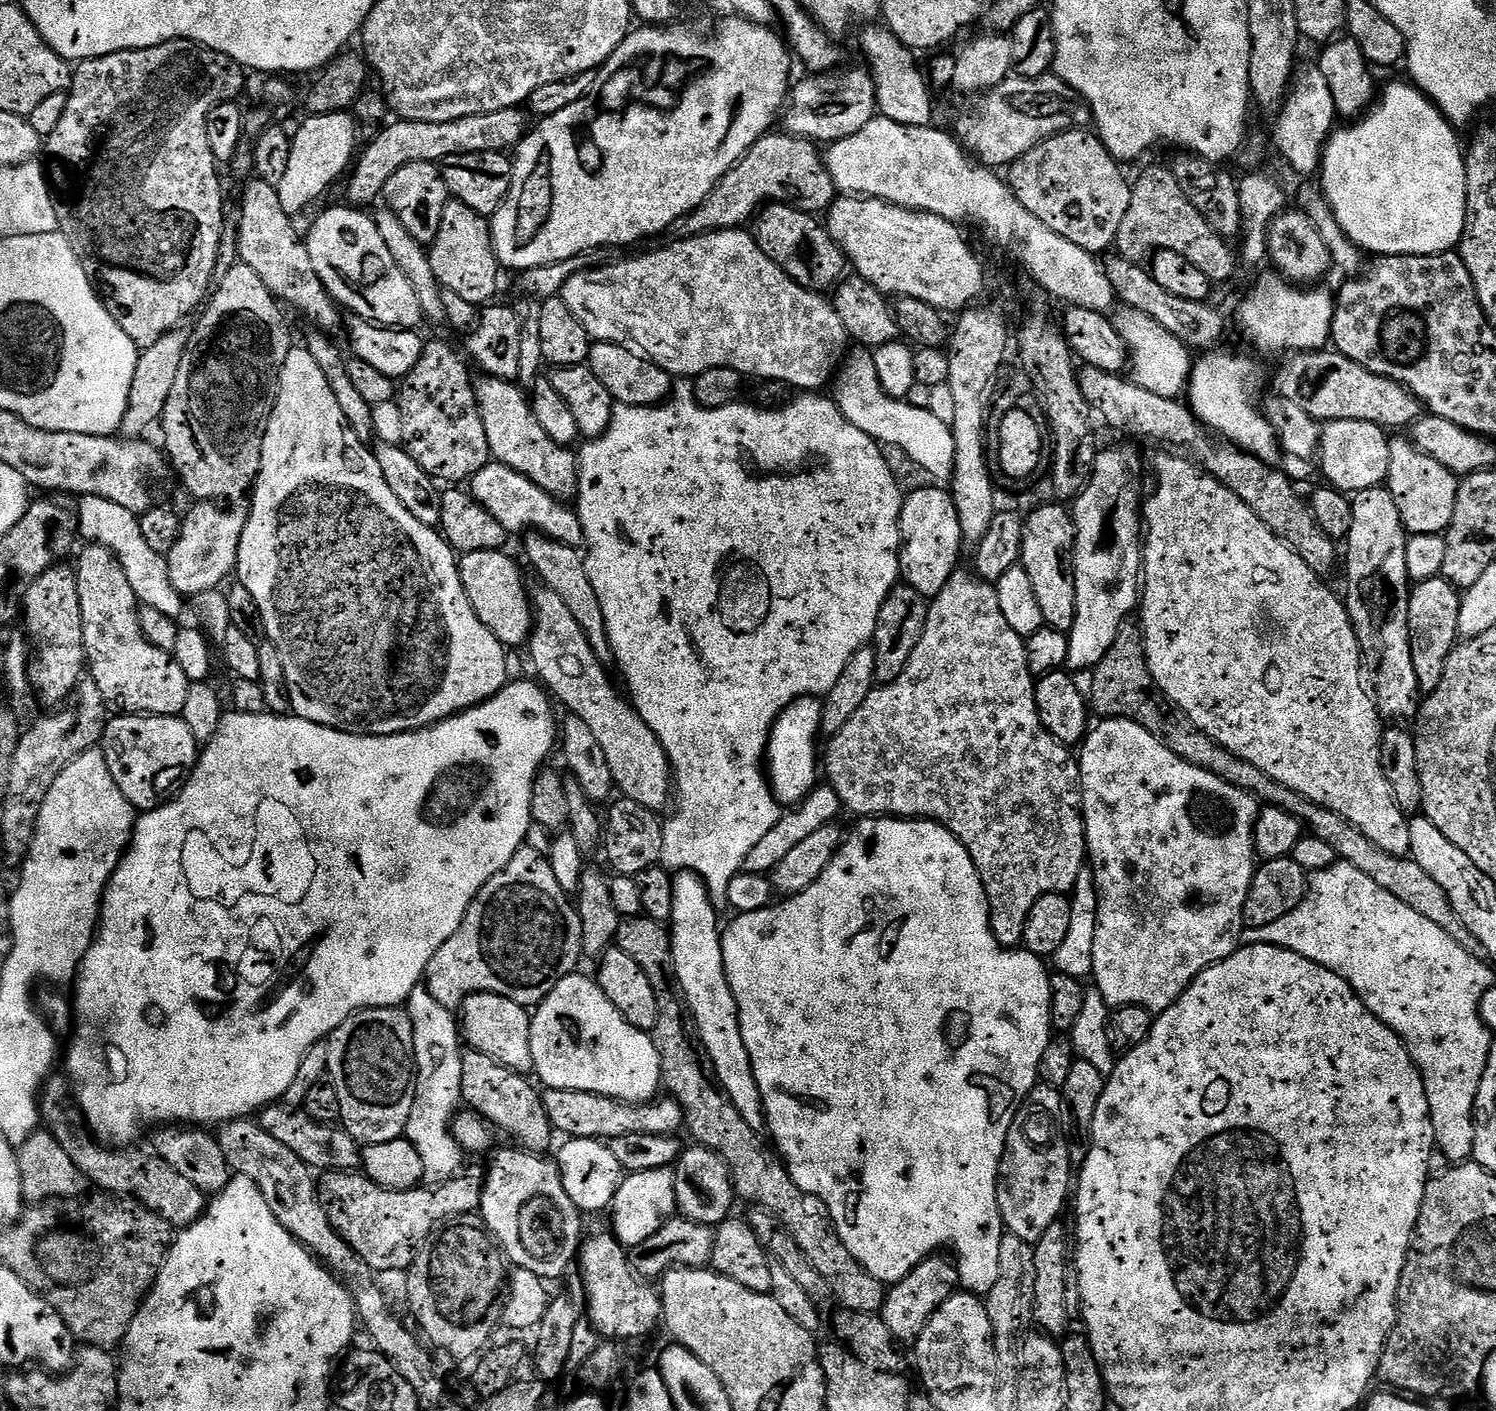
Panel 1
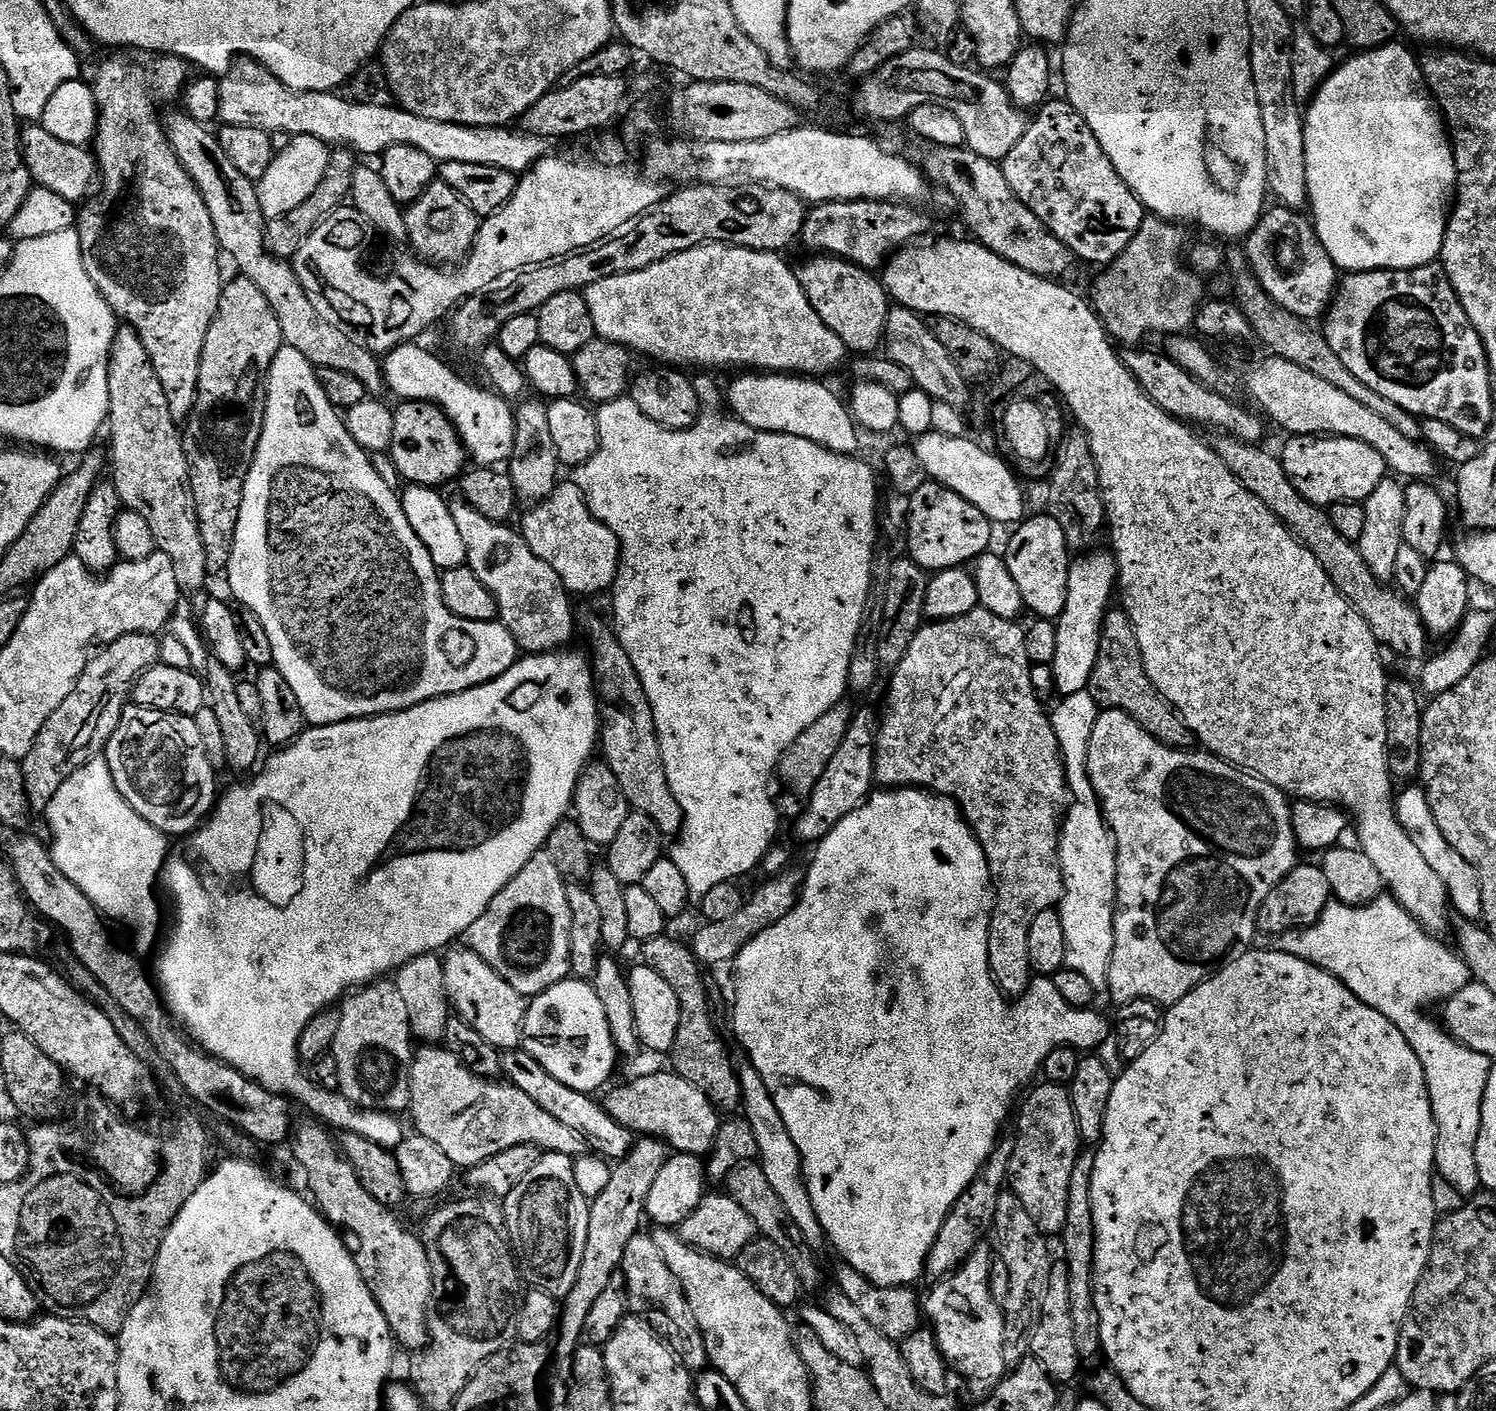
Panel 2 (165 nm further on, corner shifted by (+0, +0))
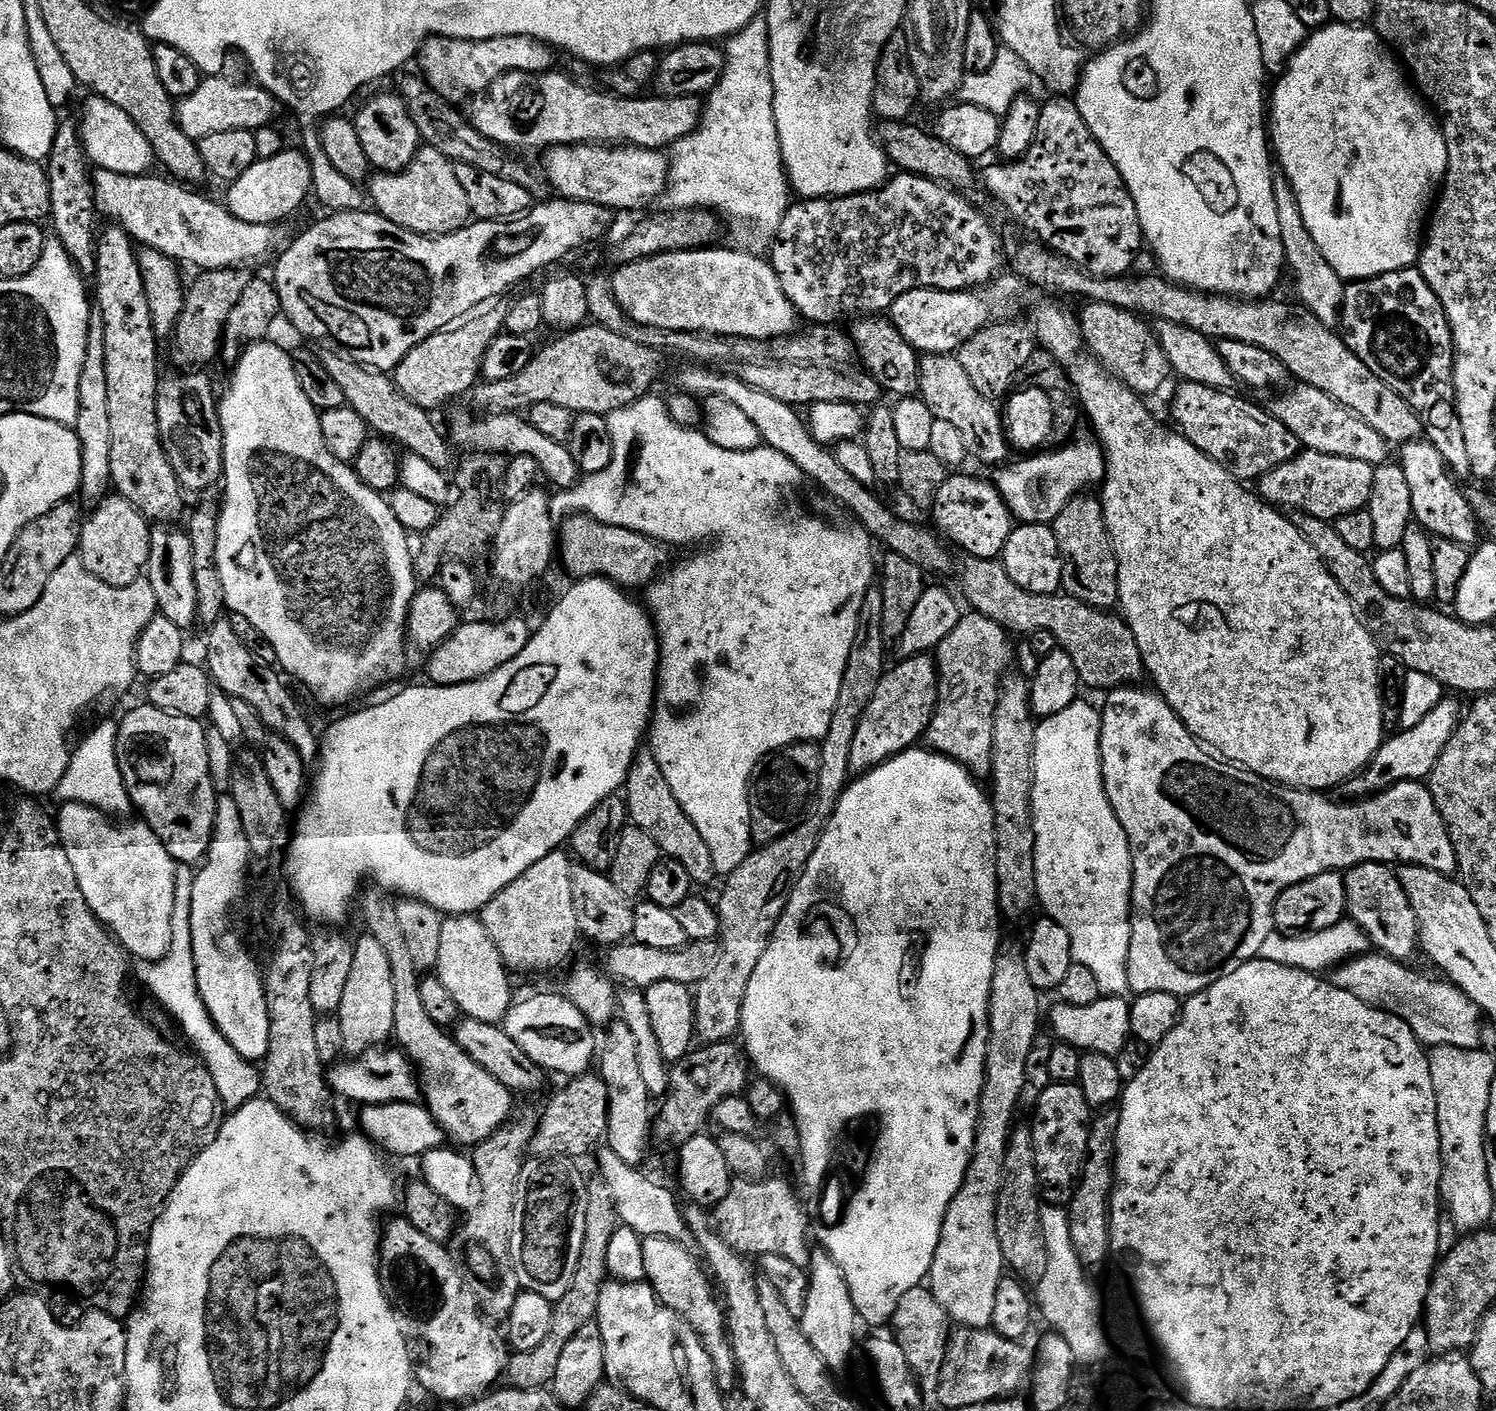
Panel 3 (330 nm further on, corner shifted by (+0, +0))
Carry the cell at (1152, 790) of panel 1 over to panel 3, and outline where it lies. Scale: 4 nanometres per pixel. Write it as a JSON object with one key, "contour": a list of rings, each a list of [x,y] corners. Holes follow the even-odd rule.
{"contour":[[[1129,686],[1113,688],[1102,703],[1100,714],[1100,757],[1102,758],[1102,778],[1106,798],[1110,806],[1114,806],[1114,814],[1118,822],[1122,822],[1122,830],[1126,830],[1126,838],[1132,855],[1132,933],[1130,934],[1130,958],[1128,959],[1128,977],[1133,993],[1174,994],[1187,998],[1206,990],[1218,978],[1238,970],[1248,960],[1257,959],[1262,950],[1262,942],[1273,931],[1272,911],[1276,899],[1290,886],[1302,882],[1306,878],[1314,878],[1323,872],[1347,870],[1358,864],[1387,864],[1389,866],[1407,866],[1417,864],[1423,868],[1434,870],[1443,876],[1455,877],[1456,851],[1454,842],[1448,833],[1446,822],[1440,817],[1431,792],[1423,783],[1396,784],[1377,796],[1368,800],[1353,800],[1351,802],[1335,802],[1331,804],[1327,795],[1320,792],[1309,792],[1303,788],[1287,788],[1284,784],[1275,784],[1273,780],[1262,778],[1253,772],[1213,754],[1201,744],[1191,730],[1176,716],[1176,711],[1165,702],[1163,696],[1155,690],[1140,688],[1144,686]]]}

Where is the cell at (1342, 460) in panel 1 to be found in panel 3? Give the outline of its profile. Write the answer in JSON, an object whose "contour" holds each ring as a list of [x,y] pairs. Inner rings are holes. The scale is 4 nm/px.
{"contour":[[[1302,450],[1290,462],[1260,477],[1258,495],[1261,500],[1281,509],[1305,512],[1307,516],[1335,522],[1342,514],[1368,507],[1375,473],[1373,465],[1358,462],[1358,458],[1338,458],[1334,454]]]}

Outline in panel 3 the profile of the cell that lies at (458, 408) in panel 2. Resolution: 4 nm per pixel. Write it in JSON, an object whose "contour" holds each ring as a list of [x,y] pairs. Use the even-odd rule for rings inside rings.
{"contour":[[[487,414],[481,415],[480,420],[467,420],[464,416],[456,416],[452,420],[452,436],[450,432],[450,440],[457,449],[468,448],[464,450],[471,450],[472,452],[494,452],[497,454],[507,454],[509,457],[514,456],[529,456],[538,462],[543,479],[549,480],[553,484],[553,489],[567,490],[575,488],[582,479],[582,473],[578,462],[574,462],[574,454],[570,454],[567,444],[559,444],[552,441],[551,438],[546,438],[546,434],[538,434],[538,430],[534,430],[532,425],[528,423],[527,419],[520,414],[505,414],[502,416],[489,416]]]}

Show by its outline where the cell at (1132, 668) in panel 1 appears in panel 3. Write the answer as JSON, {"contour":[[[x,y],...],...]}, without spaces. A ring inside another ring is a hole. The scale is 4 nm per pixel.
{"contour":[[[965,555],[963,559],[961,564],[959,561],[958,572],[960,568],[960,584],[964,587],[965,596],[963,599],[972,603],[971,611],[982,613],[1012,634],[1032,632],[1036,627],[1045,628],[1060,643],[1057,645],[1066,654],[1070,654],[1074,670],[1078,670],[1078,678],[1085,689],[1126,688],[1145,679],[1144,659],[1138,650],[1132,627],[1119,615],[1091,608],[1089,604],[1083,604],[1078,598],[1067,594],[1051,596],[1022,590],[1018,582],[1008,577],[999,559],[983,560],[970,555]]]}

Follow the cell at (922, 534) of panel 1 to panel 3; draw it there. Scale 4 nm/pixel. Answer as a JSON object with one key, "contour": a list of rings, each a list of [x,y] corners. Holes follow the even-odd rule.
{"contour":[[[960,474],[949,475],[937,490],[934,502],[930,506],[933,520],[931,523],[949,545],[957,544],[962,550],[961,553],[983,560],[995,560],[1003,553],[1006,538],[1010,538],[1012,533],[1012,511],[1009,510],[1008,503],[1001,496],[995,483],[988,481],[987,484],[976,476],[956,475]]]}

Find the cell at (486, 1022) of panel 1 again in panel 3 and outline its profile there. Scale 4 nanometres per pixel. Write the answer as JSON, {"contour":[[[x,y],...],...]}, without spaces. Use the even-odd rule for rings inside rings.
{"contour":[[[475,915],[448,916],[442,926],[441,945],[434,974],[450,990],[454,1002],[467,1019],[503,1025],[508,1011],[512,1009],[512,980],[509,969],[494,946],[494,938],[486,934],[483,919]]]}

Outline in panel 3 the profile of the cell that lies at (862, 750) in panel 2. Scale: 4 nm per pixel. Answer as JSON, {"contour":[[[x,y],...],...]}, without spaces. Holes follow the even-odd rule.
{"contour":[[[931,655],[911,656],[885,671],[866,712],[862,714],[851,743],[849,770],[863,774],[882,766],[890,758],[915,748],[925,739],[940,697],[940,672]]]}

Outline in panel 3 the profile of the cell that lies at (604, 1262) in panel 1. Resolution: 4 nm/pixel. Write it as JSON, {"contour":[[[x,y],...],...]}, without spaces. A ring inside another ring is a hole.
{"contour":[[[643,1237],[645,1281],[667,1308],[684,1317],[689,1326],[700,1335],[700,1341],[704,1343],[706,1354],[710,1354],[710,1362],[714,1362],[714,1374],[720,1391],[731,1394],[738,1388],[738,1369],[732,1341],[728,1338],[726,1312],[718,1299],[717,1289],[714,1287],[709,1273],[702,1267],[699,1259],[696,1261],[692,1257],[692,1250],[691,1247],[678,1242],[670,1242],[670,1238]]]}

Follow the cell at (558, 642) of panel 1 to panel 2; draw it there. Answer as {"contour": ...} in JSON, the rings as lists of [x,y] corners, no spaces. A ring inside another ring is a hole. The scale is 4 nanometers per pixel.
{"contour":[[[463,498],[453,499],[450,507],[462,533],[462,551],[468,555],[467,567],[472,568],[474,574],[478,574],[478,582],[494,594],[499,623],[510,630],[517,649],[528,654],[543,654],[571,645],[568,643],[572,640],[572,631],[577,631],[578,620],[575,615],[572,617],[570,593],[560,575],[530,550],[515,527],[482,518],[482,514]]]}

